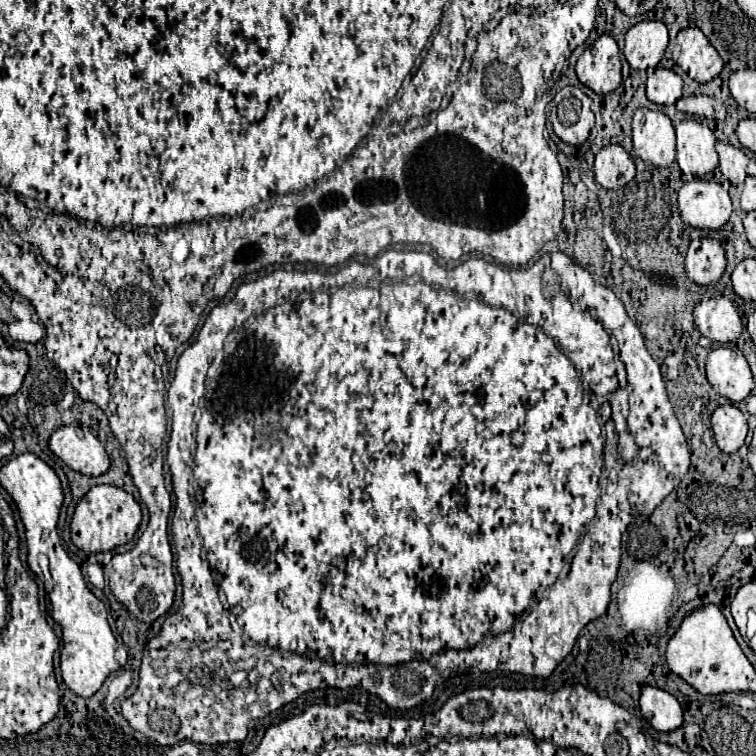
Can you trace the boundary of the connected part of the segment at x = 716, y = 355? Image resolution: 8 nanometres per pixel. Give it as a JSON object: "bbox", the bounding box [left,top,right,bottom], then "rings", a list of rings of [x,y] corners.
{"bbox":[706,347,754,403],"rings":[[[718,347],[706,357],[706,377],[712,389],[732,403],[746,399],[754,387],[748,361],[732,347]]]}

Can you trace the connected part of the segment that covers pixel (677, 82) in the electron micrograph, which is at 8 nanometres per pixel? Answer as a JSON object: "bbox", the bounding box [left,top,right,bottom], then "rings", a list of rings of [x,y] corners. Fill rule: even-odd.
{"bbox":[646,69,682,105],"rings":[[[656,69],[646,81],[646,95],[656,105],[674,105],[682,97],[682,79],[670,69]]]}

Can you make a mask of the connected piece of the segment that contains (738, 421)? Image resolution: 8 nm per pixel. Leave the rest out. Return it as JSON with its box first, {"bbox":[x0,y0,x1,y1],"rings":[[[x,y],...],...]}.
{"bbox":[712,405,746,453],"rings":[[[722,405],[712,413],[712,431],[724,453],[736,453],[746,439],[746,417],[736,405]]]}

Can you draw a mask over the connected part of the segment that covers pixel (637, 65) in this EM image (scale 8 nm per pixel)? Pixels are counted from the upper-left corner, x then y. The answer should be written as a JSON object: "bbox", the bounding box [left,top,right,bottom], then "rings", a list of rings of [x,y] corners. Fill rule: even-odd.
{"bbox":[624,21,668,69],"rings":[[[640,21],[626,33],[624,57],[632,69],[654,69],[668,47],[668,29],[662,21]]]}

